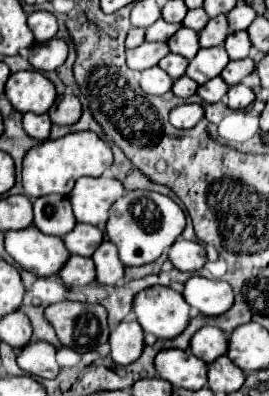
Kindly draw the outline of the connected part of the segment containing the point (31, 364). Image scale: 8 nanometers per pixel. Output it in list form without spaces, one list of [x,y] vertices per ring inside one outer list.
[[[30,342],[18,352],[18,366],[34,378],[56,378],[60,366],[56,362],[56,348],[48,342]]]

